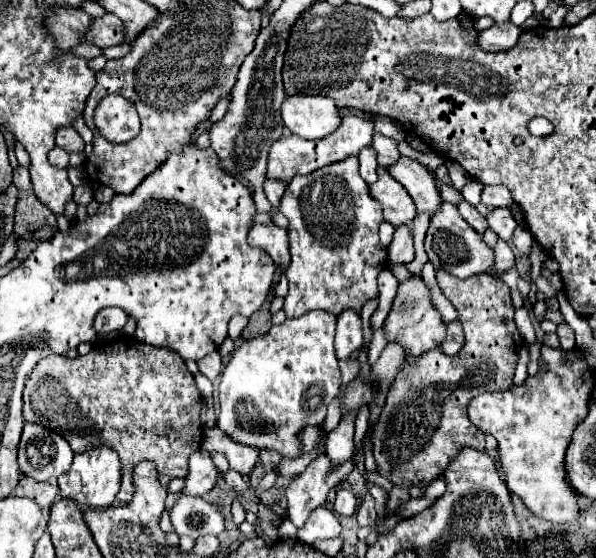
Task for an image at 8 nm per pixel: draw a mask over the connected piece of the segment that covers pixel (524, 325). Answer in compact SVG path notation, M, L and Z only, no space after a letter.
M522 307L522 309L516 311L516 325L518 325L518 331L520 331L520 335L524 337L524 341L526 341L528 345L534 345L534 343L538 341L536 335L534 335L534 327L532 327L532 323L530 323L530 317L528 317L526 307Z

